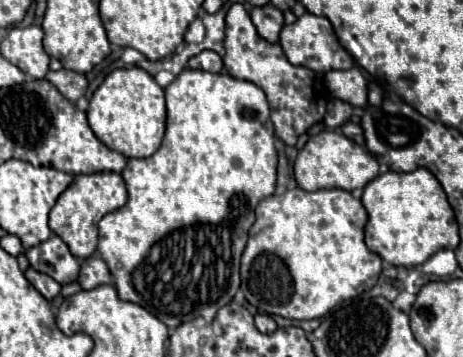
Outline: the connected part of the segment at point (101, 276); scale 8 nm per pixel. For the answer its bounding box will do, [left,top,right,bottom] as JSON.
[79,256,113,290]

